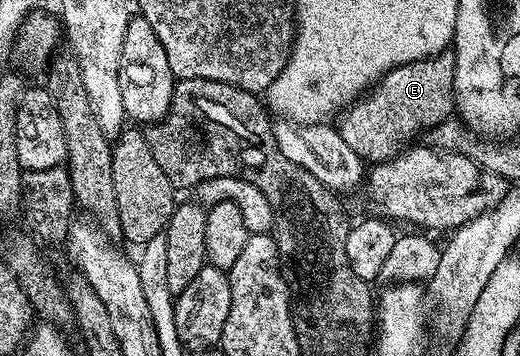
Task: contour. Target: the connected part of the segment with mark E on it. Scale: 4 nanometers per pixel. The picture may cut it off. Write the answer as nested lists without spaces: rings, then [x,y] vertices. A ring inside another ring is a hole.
[[[447,49],[427,59],[400,65],[383,75],[369,91],[341,112],[336,128],[345,144],[362,160],[383,163],[411,146],[410,135],[429,132],[454,110],[454,53]]]

